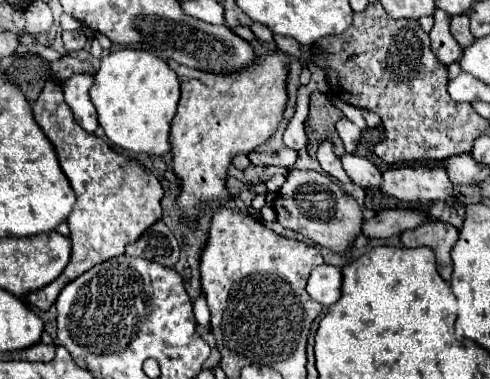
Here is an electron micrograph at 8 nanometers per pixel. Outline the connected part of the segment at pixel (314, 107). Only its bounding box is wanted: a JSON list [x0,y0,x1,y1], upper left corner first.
[306,92,344,156]

